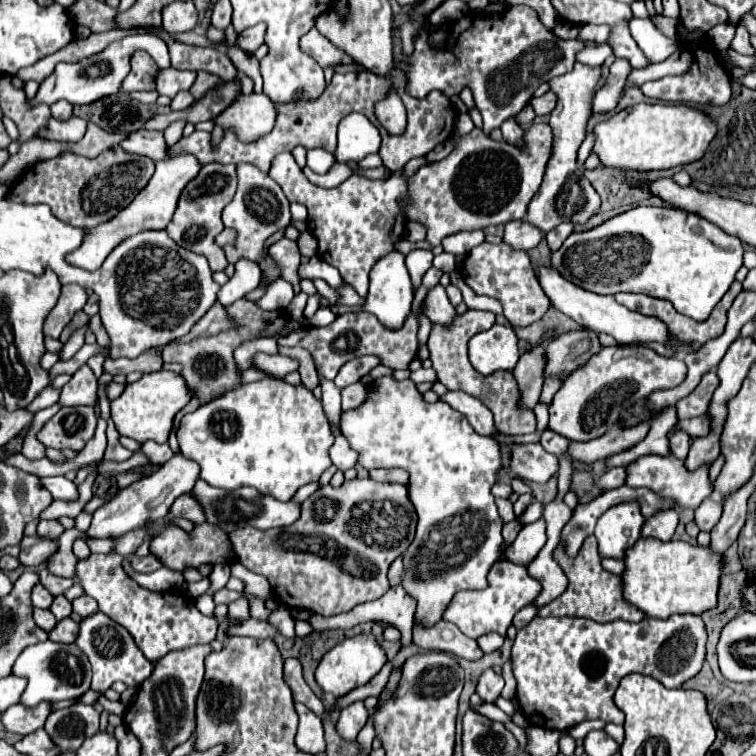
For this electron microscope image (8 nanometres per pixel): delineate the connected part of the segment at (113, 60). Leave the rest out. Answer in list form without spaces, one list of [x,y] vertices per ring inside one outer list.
[[[135,33],[135,35],[127,35],[119,41],[113,41],[107,49],[103,49],[101,53],[93,55],[93,57],[87,57],[79,63],[59,63],[53,71],[51,77],[47,77],[41,87],[39,87],[39,93],[33,101],[29,103],[55,103],[59,99],[67,99],[69,103],[73,105],[89,105],[89,103],[95,103],[103,97],[111,97],[111,95],[117,95],[119,89],[121,89],[121,83],[123,79],[127,77],[127,73],[131,71],[131,57],[135,51],[147,51],[149,55],[153,55],[155,63],[159,67],[171,67],[169,63],[169,51],[167,51],[167,43],[155,35],[147,35],[147,33]]]

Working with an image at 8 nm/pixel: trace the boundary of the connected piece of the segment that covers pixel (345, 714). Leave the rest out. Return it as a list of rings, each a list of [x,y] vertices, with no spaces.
[[[355,701],[349,707],[341,709],[341,715],[339,715],[339,721],[337,721],[337,731],[343,739],[351,741],[365,727],[367,719],[369,719],[369,711],[365,709],[363,701]]]

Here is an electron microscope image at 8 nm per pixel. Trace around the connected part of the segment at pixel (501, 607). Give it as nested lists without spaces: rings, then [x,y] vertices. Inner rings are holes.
[[[499,561],[489,571],[489,585],[483,591],[459,591],[451,603],[447,605],[447,611],[443,613],[445,621],[455,623],[467,637],[481,637],[485,633],[499,633],[505,635],[509,629],[515,613],[529,605],[537,593],[541,591],[541,583],[535,581],[523,565],[515,565],[511,561]]]

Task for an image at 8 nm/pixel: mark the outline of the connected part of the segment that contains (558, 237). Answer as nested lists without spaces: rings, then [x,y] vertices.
[[[561,223],[555,229],[551,229],[549,233],[545,233],[545,239],[549,243],[549,249],[551,251],[557,251],[571,233],[573,233],[573,225],[571,223]]]

